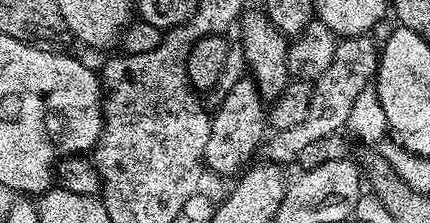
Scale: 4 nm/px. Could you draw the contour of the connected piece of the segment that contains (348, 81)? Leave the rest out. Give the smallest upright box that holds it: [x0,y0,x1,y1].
[264,34,380,163]

